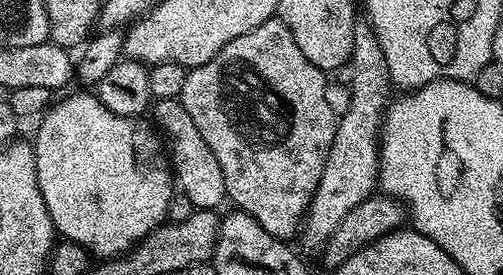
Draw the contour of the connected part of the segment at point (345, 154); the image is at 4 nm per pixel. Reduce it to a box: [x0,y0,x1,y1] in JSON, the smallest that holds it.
[301,21,390,250]

